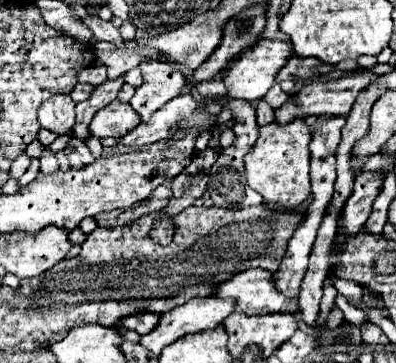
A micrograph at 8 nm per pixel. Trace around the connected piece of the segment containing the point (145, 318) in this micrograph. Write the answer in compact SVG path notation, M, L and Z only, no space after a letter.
M140 312L140 314L132 314L132 316L126 316L120 324L128 330L134 330L138 334L148 334L152 332L156 326L158 326L158 320L160 316L158 314L152 314L152 312Z

